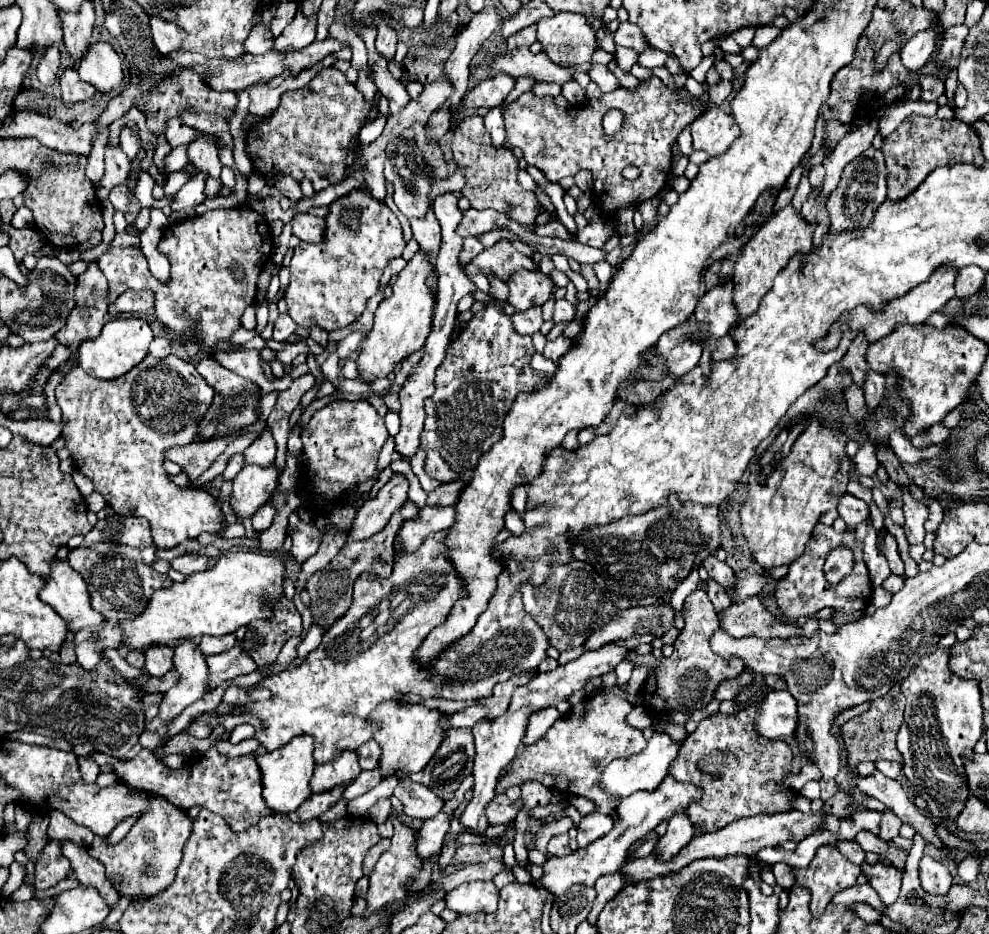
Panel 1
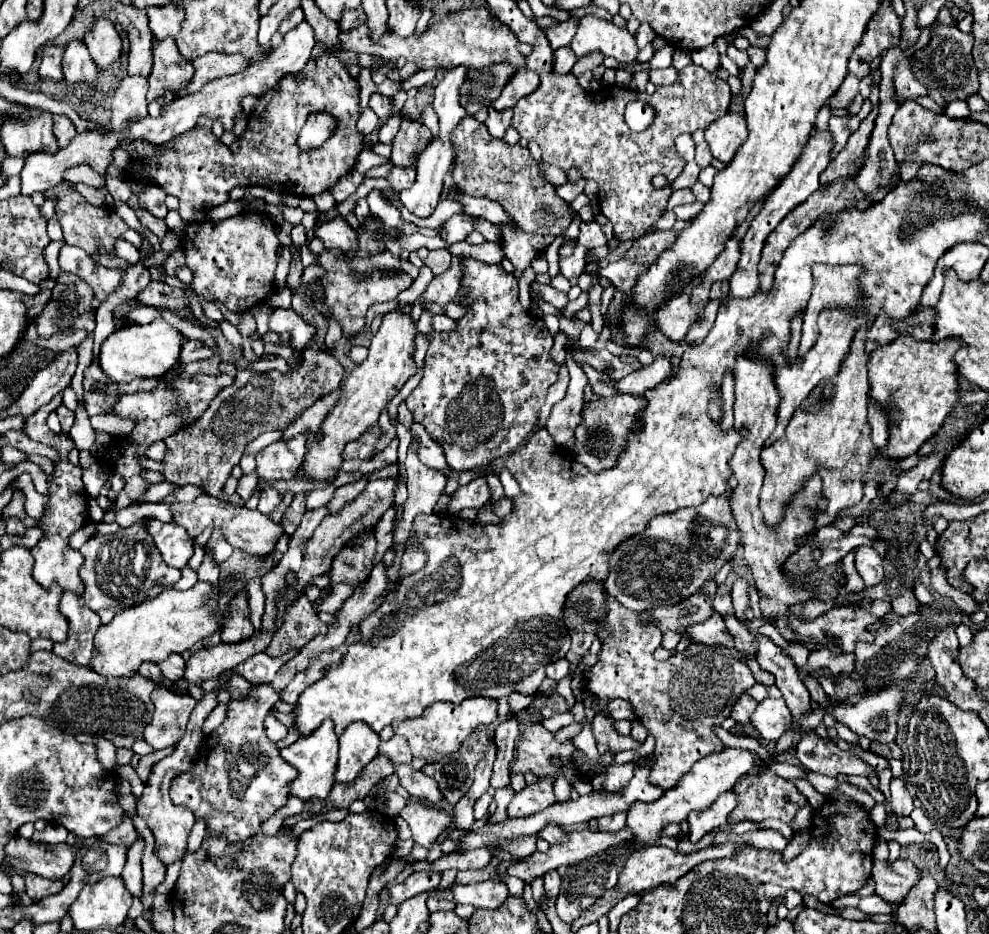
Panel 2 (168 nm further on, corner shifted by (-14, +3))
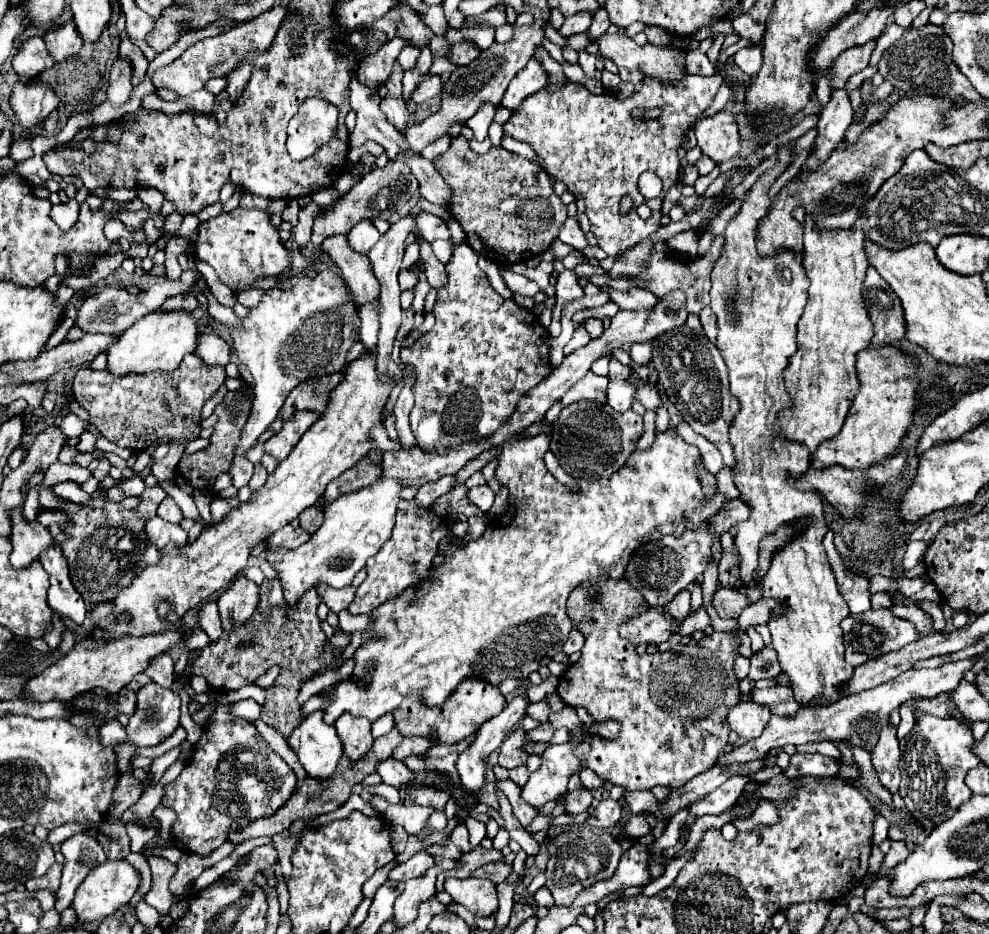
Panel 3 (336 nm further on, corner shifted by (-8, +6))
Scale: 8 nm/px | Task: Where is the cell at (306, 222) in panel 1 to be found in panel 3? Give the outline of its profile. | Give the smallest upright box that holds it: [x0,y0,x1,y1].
[321,235,379,305]

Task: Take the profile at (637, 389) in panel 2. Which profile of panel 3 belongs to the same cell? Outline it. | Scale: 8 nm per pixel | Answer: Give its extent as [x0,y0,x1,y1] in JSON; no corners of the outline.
[561,371,609,405]

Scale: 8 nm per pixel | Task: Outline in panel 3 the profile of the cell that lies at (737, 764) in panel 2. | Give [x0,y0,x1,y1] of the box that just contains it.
[715,659,973,767]

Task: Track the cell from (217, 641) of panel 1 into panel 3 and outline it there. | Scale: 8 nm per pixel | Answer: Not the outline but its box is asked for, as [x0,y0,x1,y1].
[217,577,259,633]

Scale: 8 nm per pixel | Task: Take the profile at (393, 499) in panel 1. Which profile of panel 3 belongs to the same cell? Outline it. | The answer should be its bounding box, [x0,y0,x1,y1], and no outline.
[319,583,357,613]

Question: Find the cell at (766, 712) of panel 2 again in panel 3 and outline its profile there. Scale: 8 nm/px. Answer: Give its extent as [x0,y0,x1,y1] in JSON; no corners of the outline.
[729,701,771,739]

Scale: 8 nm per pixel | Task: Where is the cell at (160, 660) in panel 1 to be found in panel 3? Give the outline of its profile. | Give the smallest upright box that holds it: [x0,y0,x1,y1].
[145,653,175,687]

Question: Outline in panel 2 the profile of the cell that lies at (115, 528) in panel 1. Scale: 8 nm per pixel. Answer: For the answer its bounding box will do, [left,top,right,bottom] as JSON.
[147,518,193,568]

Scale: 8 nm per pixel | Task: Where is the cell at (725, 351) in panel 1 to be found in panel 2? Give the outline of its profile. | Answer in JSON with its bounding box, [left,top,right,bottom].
[655,292,703,342]

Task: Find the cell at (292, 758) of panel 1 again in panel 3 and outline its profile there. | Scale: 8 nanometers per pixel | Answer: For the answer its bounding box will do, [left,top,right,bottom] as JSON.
[287,711,343,781]

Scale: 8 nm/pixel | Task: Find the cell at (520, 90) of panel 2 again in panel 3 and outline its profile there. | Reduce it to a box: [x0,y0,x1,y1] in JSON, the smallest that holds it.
[501,59,547,111]

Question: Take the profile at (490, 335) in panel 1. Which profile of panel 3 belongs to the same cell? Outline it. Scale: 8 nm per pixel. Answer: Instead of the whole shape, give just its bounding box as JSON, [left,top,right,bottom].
[401,245,551,453]

